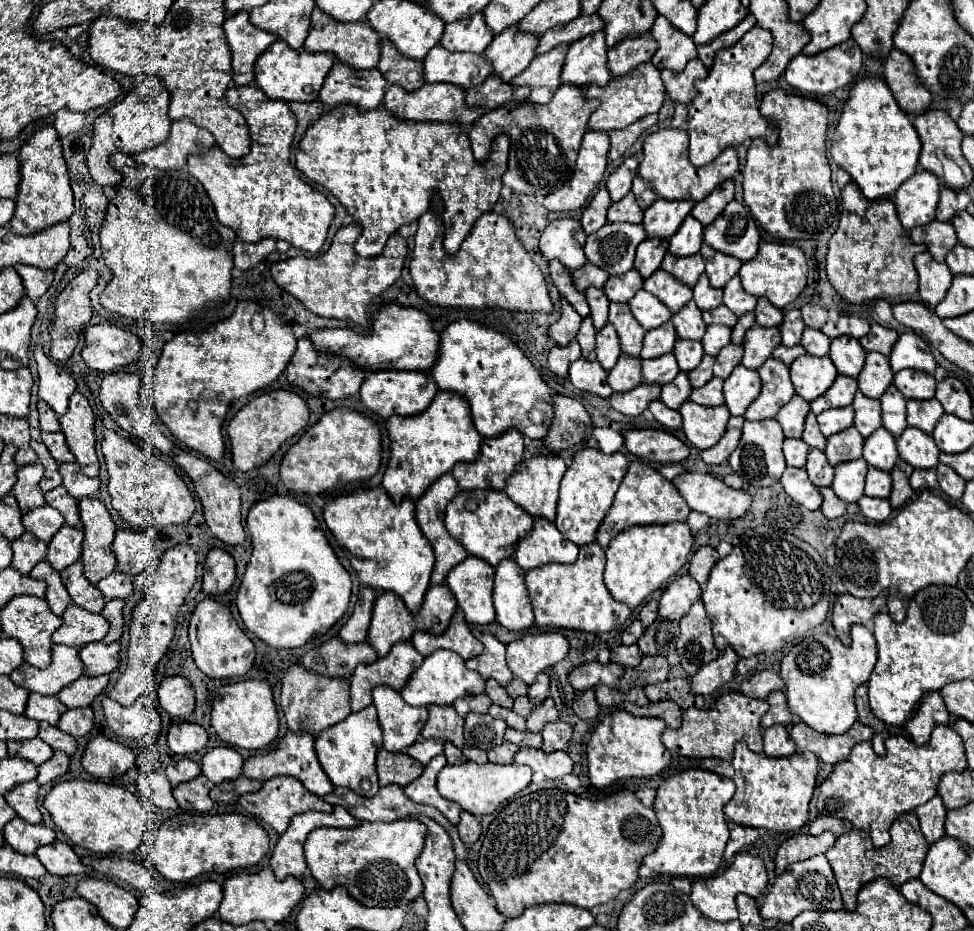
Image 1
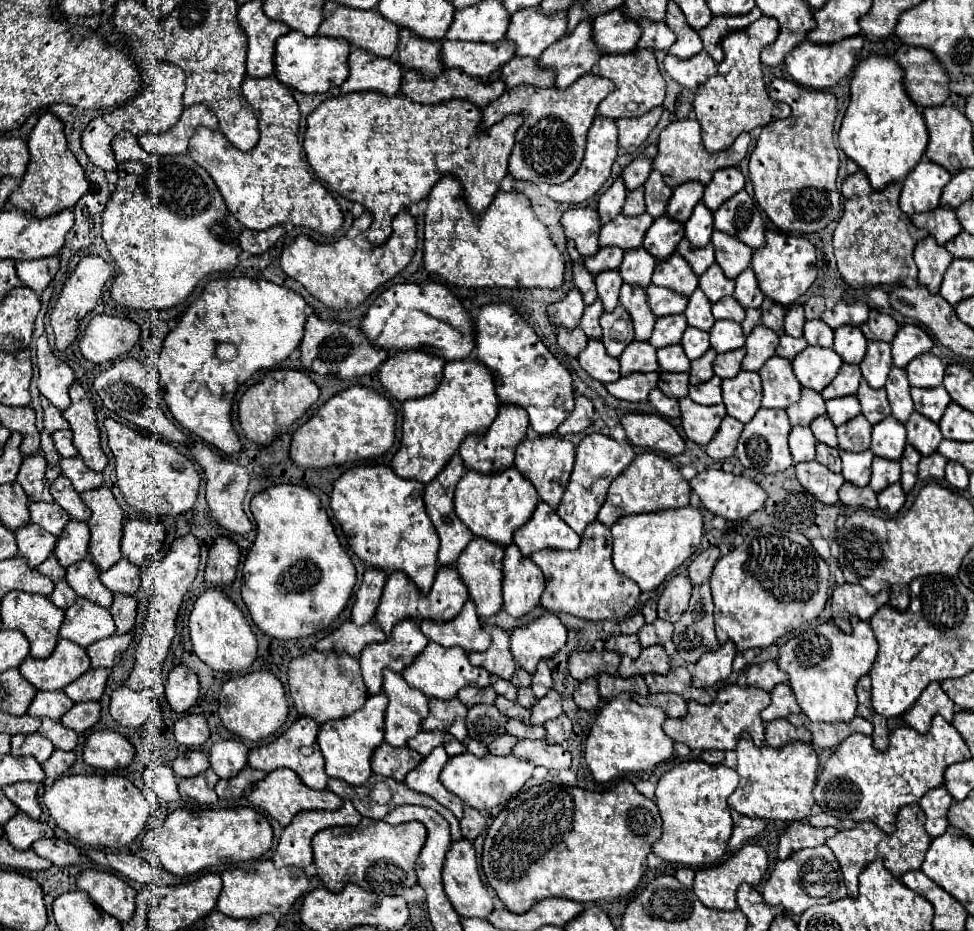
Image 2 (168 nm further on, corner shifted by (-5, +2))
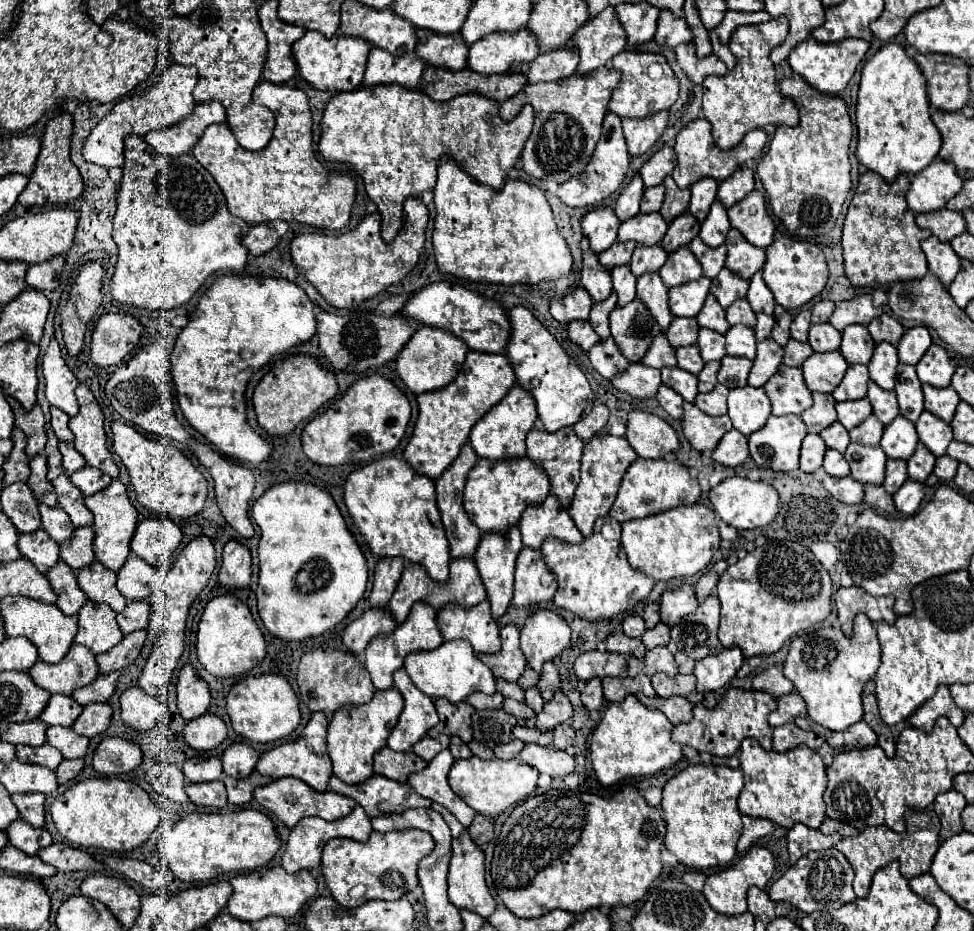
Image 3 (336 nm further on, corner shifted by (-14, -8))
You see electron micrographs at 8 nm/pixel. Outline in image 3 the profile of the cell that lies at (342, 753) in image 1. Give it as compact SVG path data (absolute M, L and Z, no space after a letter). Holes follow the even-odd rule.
M391 688L387 692L375 692L373 700L363 708L341 708L329 722L329 756L333 760L333 774L347 784L361 784L373 776L373 756L387 746L387 738L397 724L403 710L401 694Z

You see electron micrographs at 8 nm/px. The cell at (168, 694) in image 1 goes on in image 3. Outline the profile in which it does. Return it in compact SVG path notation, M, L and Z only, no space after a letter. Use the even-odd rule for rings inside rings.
M185 664L179 672L179 682L177 682L179 714L185 720L199 718L209 710L209 702L211 702L211 696L209 696L207 684L197 676L191 664Z

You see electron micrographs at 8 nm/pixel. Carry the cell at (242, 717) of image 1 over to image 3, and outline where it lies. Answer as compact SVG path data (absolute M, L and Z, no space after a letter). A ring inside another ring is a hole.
M275 674L263 676L247 676L237 682L227 694L227 714L231 718L233 730L249 742L275 742L289 736L301 722L297 696L291 684Z

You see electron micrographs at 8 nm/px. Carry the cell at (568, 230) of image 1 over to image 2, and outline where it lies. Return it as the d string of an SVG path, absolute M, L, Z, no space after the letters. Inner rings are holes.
M570 208L562 216L562 226L566 238L576 242L576 248L582 256L594 256L598 252L598 234L600 234L600 216L594 208Z

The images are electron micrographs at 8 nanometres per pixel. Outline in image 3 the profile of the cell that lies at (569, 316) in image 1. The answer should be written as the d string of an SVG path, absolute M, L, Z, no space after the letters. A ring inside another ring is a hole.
M577 286L571 294L563 296L561 300L551 302L551 314L557 322L571 324L575 320L587 320L591 306L593 306L593 302L591 302L591 296L587 294L587 290Z

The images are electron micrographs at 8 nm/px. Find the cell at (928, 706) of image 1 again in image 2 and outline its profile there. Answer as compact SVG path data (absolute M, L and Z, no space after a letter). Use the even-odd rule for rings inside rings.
M930 682L930 686L920 694L918 702L910 710L906 710L904 720L920 734L926 734L936 714L940 714L946 722L950 722L954 716L954 702L944 694L940 682Z

